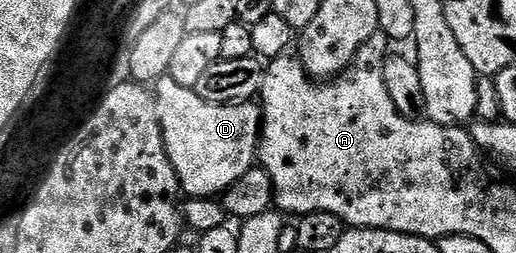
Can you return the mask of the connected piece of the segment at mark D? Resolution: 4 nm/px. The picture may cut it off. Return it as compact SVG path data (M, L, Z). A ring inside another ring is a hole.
M169 73L163 75L157 83L153 84L152 94L154 96L154 104L156 105L156 117L160 121L160 129L164 137L164 149L168 153L168 161L176 173L178 186L183 196L191 199L213 199L221 196L222 192L227 191L232 185L236 185L236 181L240 181L240 177L244 177L244 173L248 173L250 168L255 166L258 158L258 136L262 133L262 108L257 102L209 103L208 101L204 101L204 97L197 95L191 88L176 85L176 81L172 81Z

